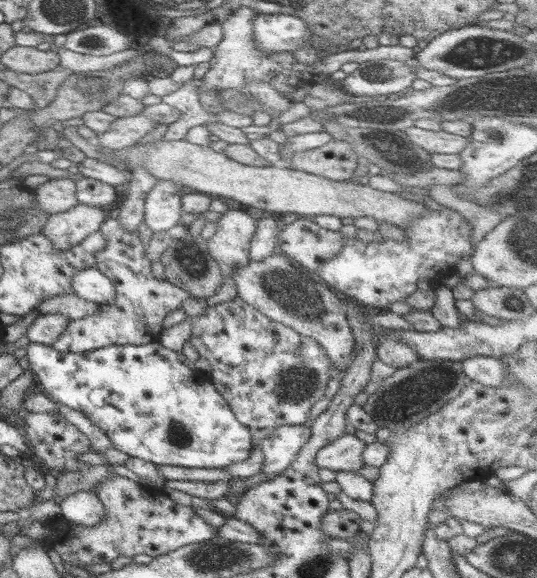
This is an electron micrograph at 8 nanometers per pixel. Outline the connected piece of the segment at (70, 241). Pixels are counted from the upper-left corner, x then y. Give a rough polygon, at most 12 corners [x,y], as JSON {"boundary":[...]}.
{"boundary":[[78,202],[49,215],[40,233],[67,250],[99,231],[106,209]]}

